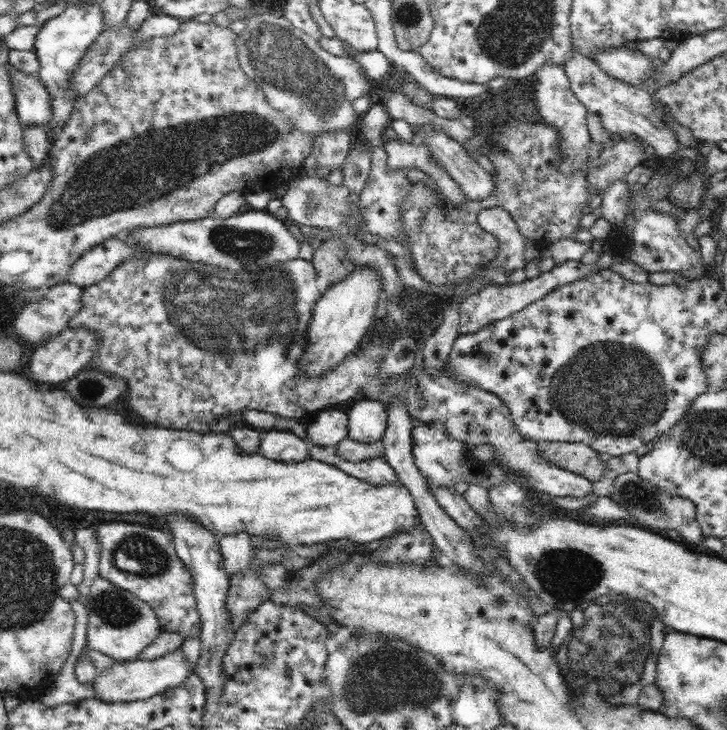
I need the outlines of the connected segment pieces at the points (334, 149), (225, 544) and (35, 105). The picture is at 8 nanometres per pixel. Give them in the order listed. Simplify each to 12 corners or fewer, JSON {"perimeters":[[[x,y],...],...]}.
{"perimeters":[[[350,130],[316,137],[319,166],[343,170],[350,155]],[[248,532],[218,534],[228,574],[246,568],[254,549]],[[9,62],[4,73],[16,117],[46,126],[50,95],[37,74]]]}

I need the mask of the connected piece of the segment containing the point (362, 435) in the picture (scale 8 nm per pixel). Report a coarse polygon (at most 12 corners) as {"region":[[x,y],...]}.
{"region":[[362,399],[349,412],[349,435],[383,438],[389,408]]}

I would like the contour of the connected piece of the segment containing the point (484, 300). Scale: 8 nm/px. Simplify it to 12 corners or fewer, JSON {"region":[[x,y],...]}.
{"region":[[567,260],[538,278],[490,285],[459,306],[458,337],[517,313],[588,272]]}

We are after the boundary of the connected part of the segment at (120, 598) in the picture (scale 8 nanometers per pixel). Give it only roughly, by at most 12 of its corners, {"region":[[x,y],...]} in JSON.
{"region":[[94,574],[84,650],[133,660],[161,632],[130,591]]}

